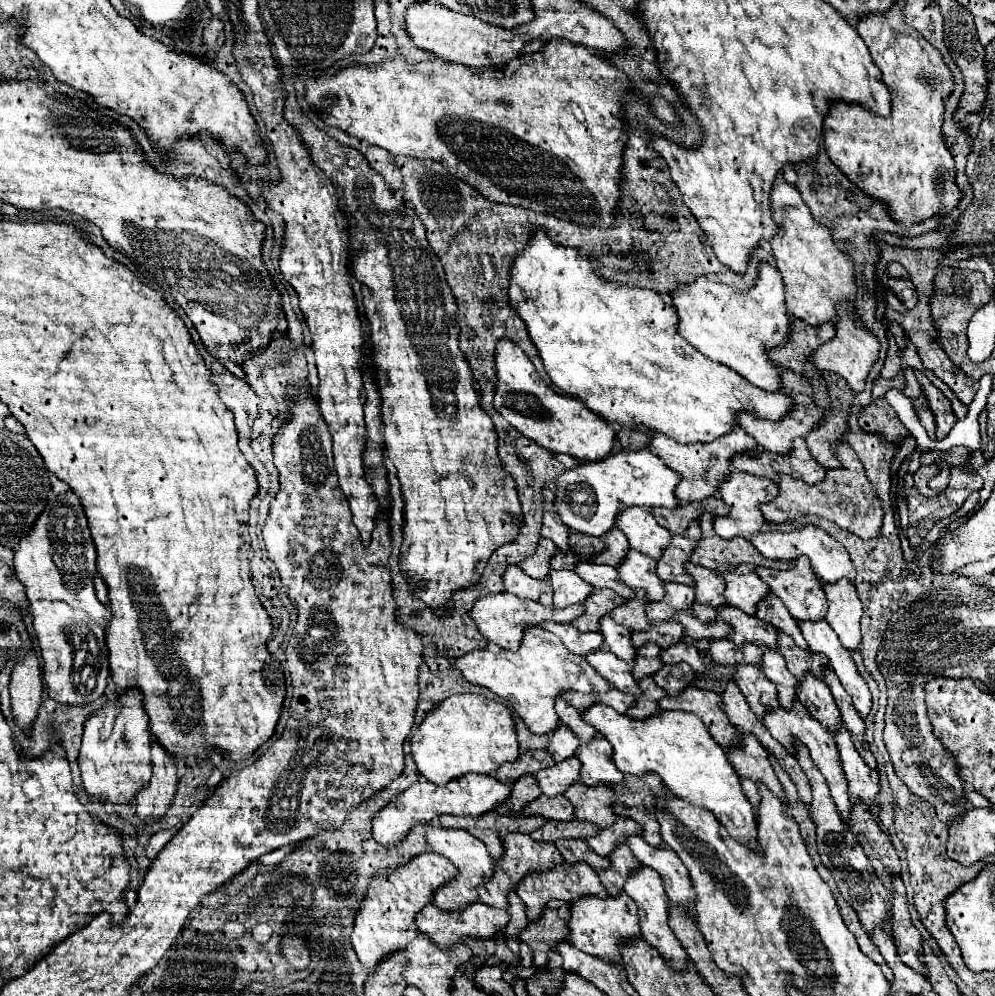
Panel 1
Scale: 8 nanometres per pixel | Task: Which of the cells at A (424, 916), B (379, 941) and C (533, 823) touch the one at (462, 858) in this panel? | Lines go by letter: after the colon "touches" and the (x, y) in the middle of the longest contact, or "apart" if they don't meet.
A: touches (449, 909)
B: touches (453, 866)
C: touches (471, 834)

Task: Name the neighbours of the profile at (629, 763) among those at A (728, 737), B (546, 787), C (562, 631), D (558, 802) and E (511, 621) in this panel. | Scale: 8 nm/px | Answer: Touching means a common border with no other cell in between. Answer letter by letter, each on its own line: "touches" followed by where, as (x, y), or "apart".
A: touches (701, 722)
B: apart
C: apart
D: apart
E: apart

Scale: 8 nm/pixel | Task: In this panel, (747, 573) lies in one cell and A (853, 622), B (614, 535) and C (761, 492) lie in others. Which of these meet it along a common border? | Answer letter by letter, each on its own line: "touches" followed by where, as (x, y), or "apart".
A: apart
B: apart
C: apart

